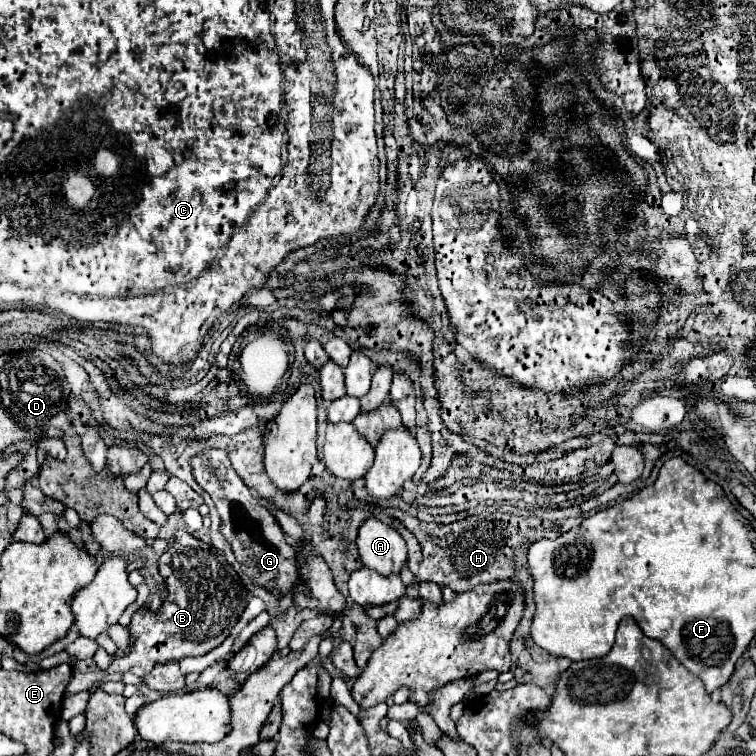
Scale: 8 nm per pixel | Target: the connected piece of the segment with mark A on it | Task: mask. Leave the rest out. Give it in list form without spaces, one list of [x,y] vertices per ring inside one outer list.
[[[376,518],[366,520],[358,532],[358,550],[362,564],[376,570],[382,576],[400,574],[408,562],[404,538],[388,524]]]

